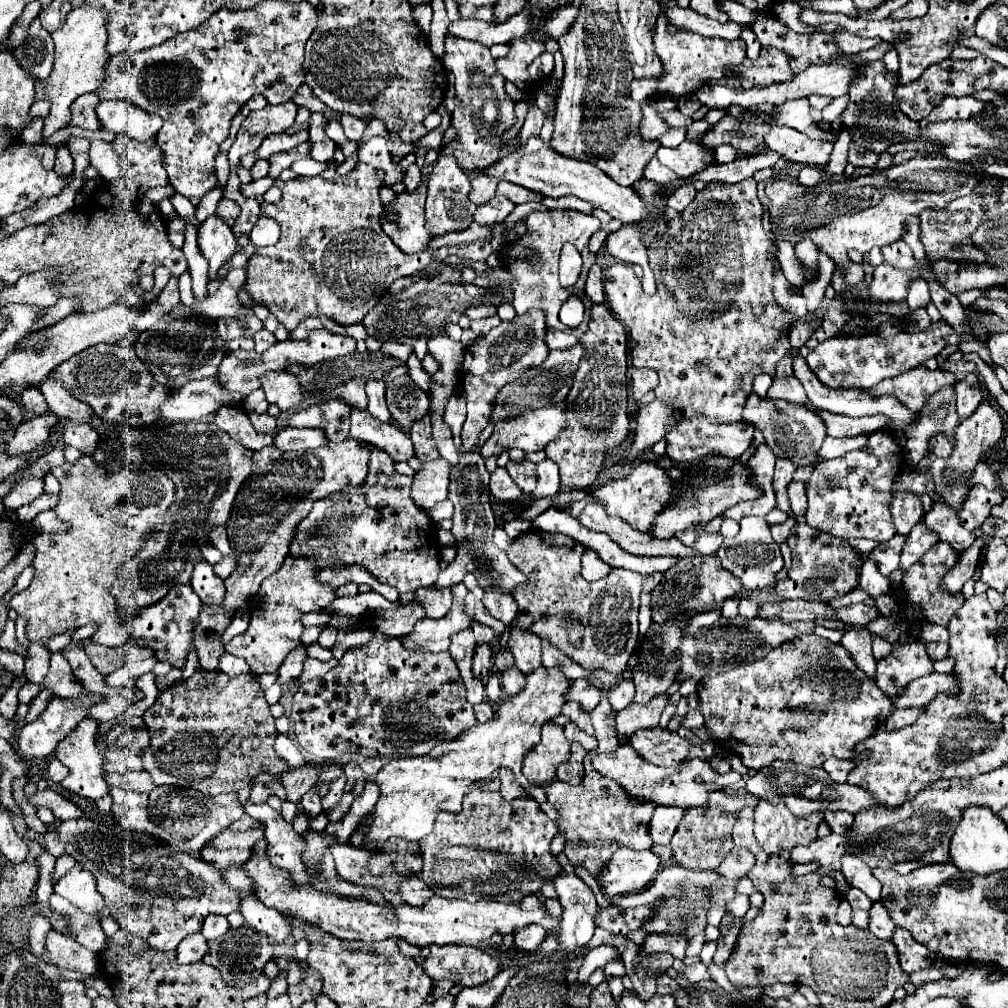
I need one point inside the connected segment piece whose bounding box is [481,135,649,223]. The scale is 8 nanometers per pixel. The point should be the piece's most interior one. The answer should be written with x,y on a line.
534,166

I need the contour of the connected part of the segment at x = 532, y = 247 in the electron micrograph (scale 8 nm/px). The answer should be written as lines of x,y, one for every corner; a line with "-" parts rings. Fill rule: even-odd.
559,209
559,211
533,211
529,217
527,217
527,233
525,237
513,241
513,243
505,243
501,247
501,261
505,265
505,269
511,273
511,295
513,295
513,305
517,305
517,311
525,311
529,307
539,307
543,311
547,311
546,325
550,329
569,331
577,337
581,337
585,331
587,331
587,323
589,323
589,317
591,317
591,301
587,301
585,293
583,293
583,283
585,283
585,277
589,273
589,269
595,265
597,261
597,255
589,251
589,239
591,235
601,227
601,221
593,215
585,215
581,211
571,211
571,209
-
563,243
573,243
581,257
583,257
583,267
581,267
581,277
577,281
577,285
573,287
573,291
563,291
559,287
559,281
557,281
557,267
559,267
559,253
555,251
561,251
-
533,261
539,261
541,263
541,269
539,271
533,271
-
569,295
577,295
583,303
585,303
585,317
581,321
581,325
571,329
571,327
565,327
559,321
559,307
561,303
569,297

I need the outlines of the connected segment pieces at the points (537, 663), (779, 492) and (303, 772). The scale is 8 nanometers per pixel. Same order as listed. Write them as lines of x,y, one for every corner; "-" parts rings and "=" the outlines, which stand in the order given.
509,625
509,647
511,655
515,657
515,665
529,673
541,667
541,639
531,631
521,631
517,625
=
779,457
777,465
775,465
775,477
773,477
773,491
775,491
775,507
781,509
783,513
791,515
791,507
789,507
789,497
787,497
787,485
793,481
793,473
795,473
797,465
791,463
789,459
=
301,765
297,769
289,769
287,773
281,775
281,783
287,789
287,797
293,803
299,803
301,797
315,785
317,773
319,773
319,765

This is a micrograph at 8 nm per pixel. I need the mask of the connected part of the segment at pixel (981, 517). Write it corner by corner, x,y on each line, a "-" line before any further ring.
971,487
969,497
965,499
965,507
963,507
963,511
959,511
963,527
967,527
969,531
979,529
981,523
987,519
989,509
993,505
997,505
999,501
1001,501
1001,493
997,497
995,493
987,493
981,487

